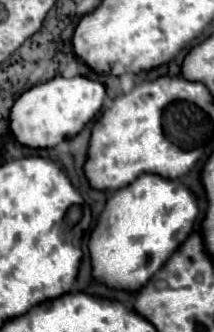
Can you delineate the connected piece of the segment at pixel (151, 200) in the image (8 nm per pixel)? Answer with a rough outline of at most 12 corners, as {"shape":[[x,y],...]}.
{"shape":[[144,173],[108,199],[92,275],[138,291],[186,241],[198,203]]}

